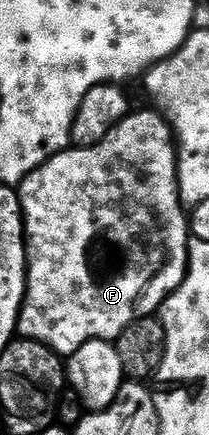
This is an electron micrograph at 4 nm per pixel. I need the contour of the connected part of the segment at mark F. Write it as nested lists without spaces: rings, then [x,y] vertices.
[[[134,109],[99,144],[79,146],[63,150],[53,158],[48,158],[38,170],[32,170],[21,183],[21,214],[25,218],[25,256],[27,273],[25,276],[25,302],[21,306],[21,315],[17,321],[17,334],[22,338],[34,338],[50,351],[68,356],[74,354],[83,344],[98,338],[104,342],[113,342],[137,318],[156,315],[165,299],[179,288],[189,269],[189,244],[191,241],[190,219],[181,200],[177,183],[177,158],[179,147],[175,141],[173,127],[169,119],[161,112]]]

